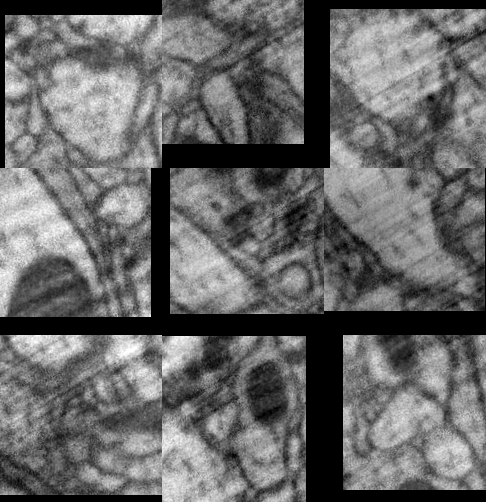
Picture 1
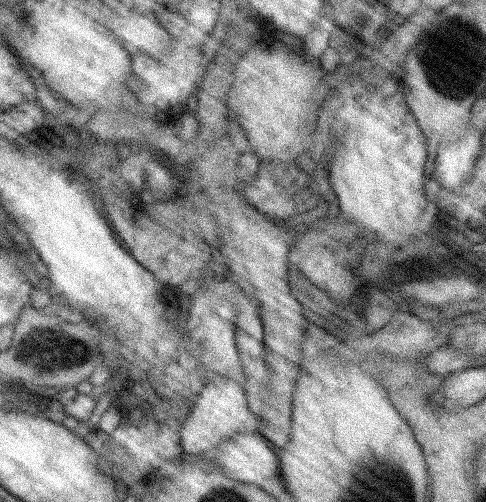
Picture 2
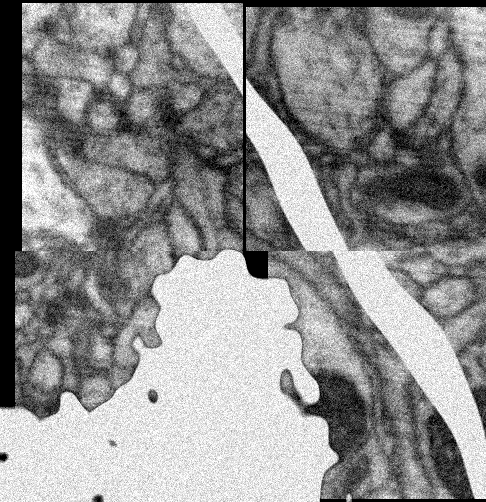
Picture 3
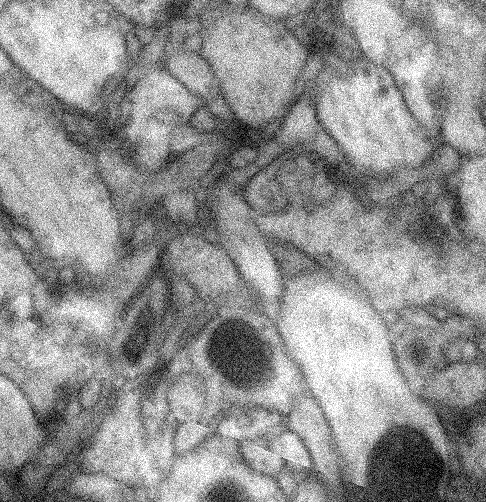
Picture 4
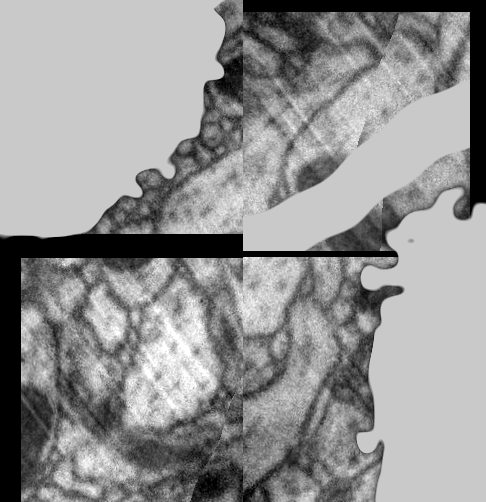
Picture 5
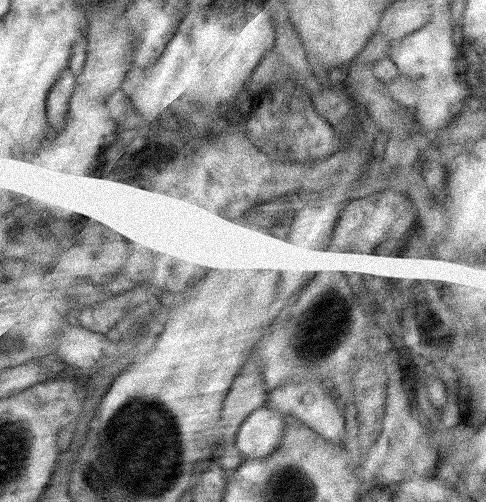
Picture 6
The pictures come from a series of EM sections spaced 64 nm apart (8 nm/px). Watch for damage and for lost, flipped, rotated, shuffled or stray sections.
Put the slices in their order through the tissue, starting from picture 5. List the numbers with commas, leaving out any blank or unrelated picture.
5, 2, 3, 1, 6, 4

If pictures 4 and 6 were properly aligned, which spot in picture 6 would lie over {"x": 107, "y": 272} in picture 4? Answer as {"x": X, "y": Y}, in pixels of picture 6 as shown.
{"x": 466, "y": 232}

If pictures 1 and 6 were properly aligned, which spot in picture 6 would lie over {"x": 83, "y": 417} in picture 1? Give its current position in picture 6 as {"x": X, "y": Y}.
{"x": 153, "y": 171}

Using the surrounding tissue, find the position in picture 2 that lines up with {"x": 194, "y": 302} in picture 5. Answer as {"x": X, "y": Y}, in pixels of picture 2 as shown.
{"x": 376, "y": 116}

